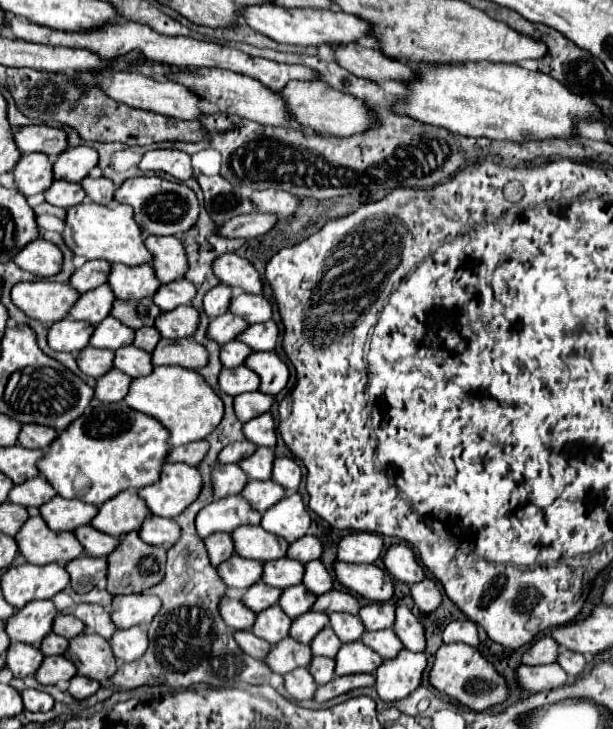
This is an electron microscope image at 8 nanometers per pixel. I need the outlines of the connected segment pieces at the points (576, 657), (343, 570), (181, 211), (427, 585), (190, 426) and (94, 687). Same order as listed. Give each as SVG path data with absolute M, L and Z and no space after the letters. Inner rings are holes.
M561 650L561 654L559 654L559 666L573 678L573 676L579 676L583 670L585 670L585 666L587 666L587 660L585 660L585 656L583 654L575 654L575 652L571 652L571 650Z
M335 562L337 580L353 594L371 602L389 602L393 598L393 578L375 564Z
M141 176L123 182L115 192L115 200L129 204L135 210L135 220L147 236L179 236L195 226L199 218L199 202L195 192L185 184L163 180L159 176Z
M423 580L411 586L411 596L421 612L435 612L441 606L441 590L433 580Z
M159 366L149 376L135 378L125 402L131 408L159 420L171 432L171 448L207 438L223 418L223 400L197 370L193 372L183 366Z
M75 676L73 680L71 680L71 686L69 686L69 694L73 696L73 698L77 698L77 700L87 700L89 696L93 696L97 690L99 690L99 682L95 682L95 680L89 680L89 678L85 678L85 676Z

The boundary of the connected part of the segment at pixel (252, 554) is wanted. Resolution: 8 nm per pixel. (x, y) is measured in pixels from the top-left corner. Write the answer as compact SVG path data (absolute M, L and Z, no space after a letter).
M241 526L231 536L235 540L235 552L243 558L269 562L287 556L289 542L263 530L261 526Z

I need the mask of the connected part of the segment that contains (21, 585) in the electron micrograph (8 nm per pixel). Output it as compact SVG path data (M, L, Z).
M51 562L47 566L11 566L1 578L3 596L15 608L23 608L33 600L49 600L67 586L69 572L57 562Z

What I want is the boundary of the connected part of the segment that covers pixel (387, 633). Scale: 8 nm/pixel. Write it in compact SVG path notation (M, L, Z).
M391 628L379 630L379 632L365 632L363 634L363 644L373 648L385 660L395 658L399 654L399 650L403 650L403 644L399 642L397 634Z

